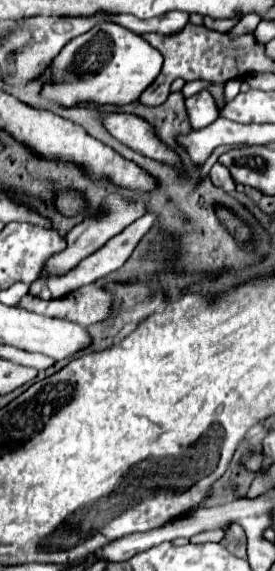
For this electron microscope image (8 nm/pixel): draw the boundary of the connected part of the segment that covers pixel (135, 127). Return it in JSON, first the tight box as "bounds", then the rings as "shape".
{"bounds":[104,113,178,165],"shape":[[[110,113],[104,115],[104,127],[112,137],[116,137],[120,143],[128,145],[134,151],[140,151],[146,157],[178,165],[178,155],[174,149],[166,147],[156,135],[152,125],[144,123],[144,119],[128,113]]]}

